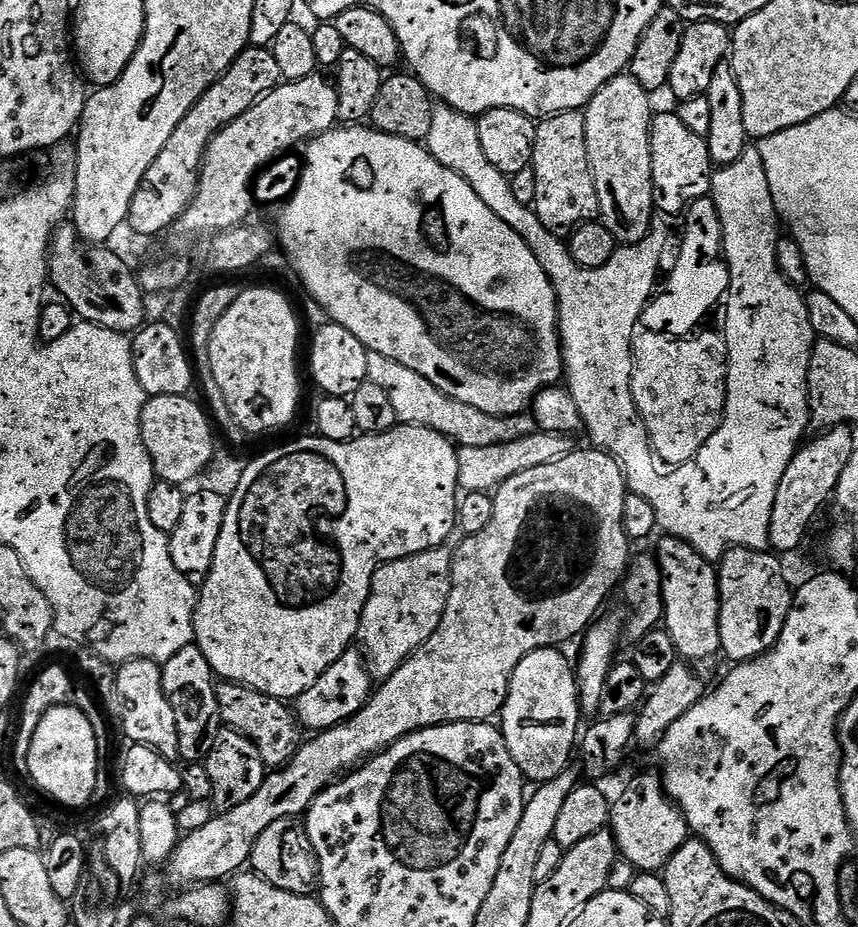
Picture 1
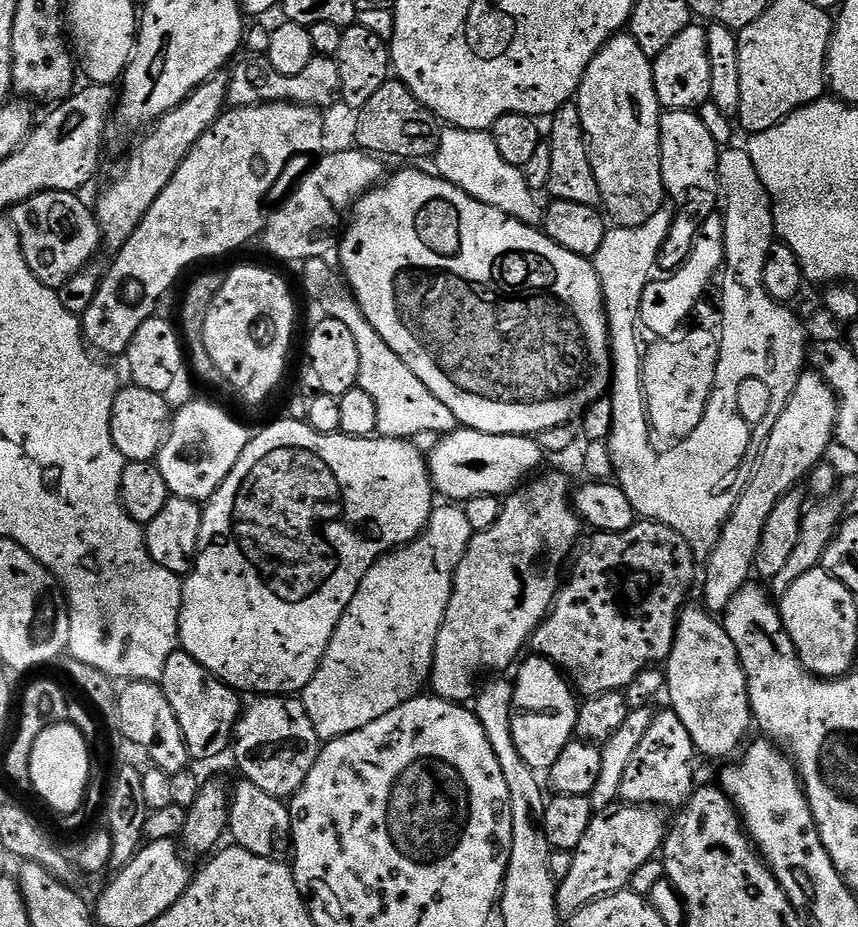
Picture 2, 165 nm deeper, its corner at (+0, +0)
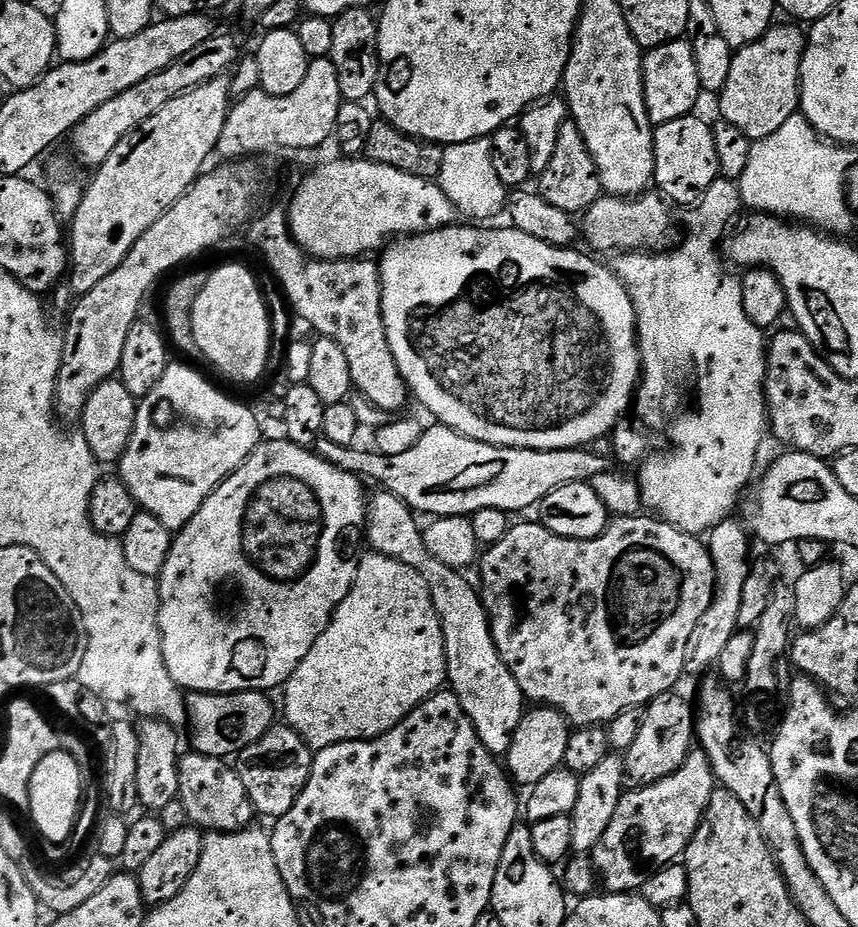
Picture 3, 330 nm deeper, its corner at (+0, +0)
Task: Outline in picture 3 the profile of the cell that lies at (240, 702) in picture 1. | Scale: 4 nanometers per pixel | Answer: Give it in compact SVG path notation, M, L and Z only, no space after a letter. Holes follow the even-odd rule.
M286 724L273 725L258 742L240 752L236 758L236 769L246 786L247 796L261 817L264 815L277 820L289 812L309 780L313 755L313 749Z

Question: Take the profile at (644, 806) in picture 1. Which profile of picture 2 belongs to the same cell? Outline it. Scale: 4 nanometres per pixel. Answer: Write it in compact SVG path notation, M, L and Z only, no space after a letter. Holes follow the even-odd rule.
M671 710L657 711L646 734L642 734L642 742L638 742L634 758L630 758L626 771L622 773L619 799L625 804L659 806L664 810L683 808L691 800L697 783L696 760L696 747L678 714Z

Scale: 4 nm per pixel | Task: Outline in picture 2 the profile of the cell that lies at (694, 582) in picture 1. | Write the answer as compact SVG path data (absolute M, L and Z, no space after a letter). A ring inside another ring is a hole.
M685 607L680 613L680 622L676 625L672 653L666 661L666 697L672 703L669 704L671 711L676 712L682 726L686 726L697 753L701 757L709 756L712 760L728 760L740 747L740 751L745 747L749 739L748 731L754 728L746 674L740 665L734 642L728 636L723 623L703 607L692 607Z

